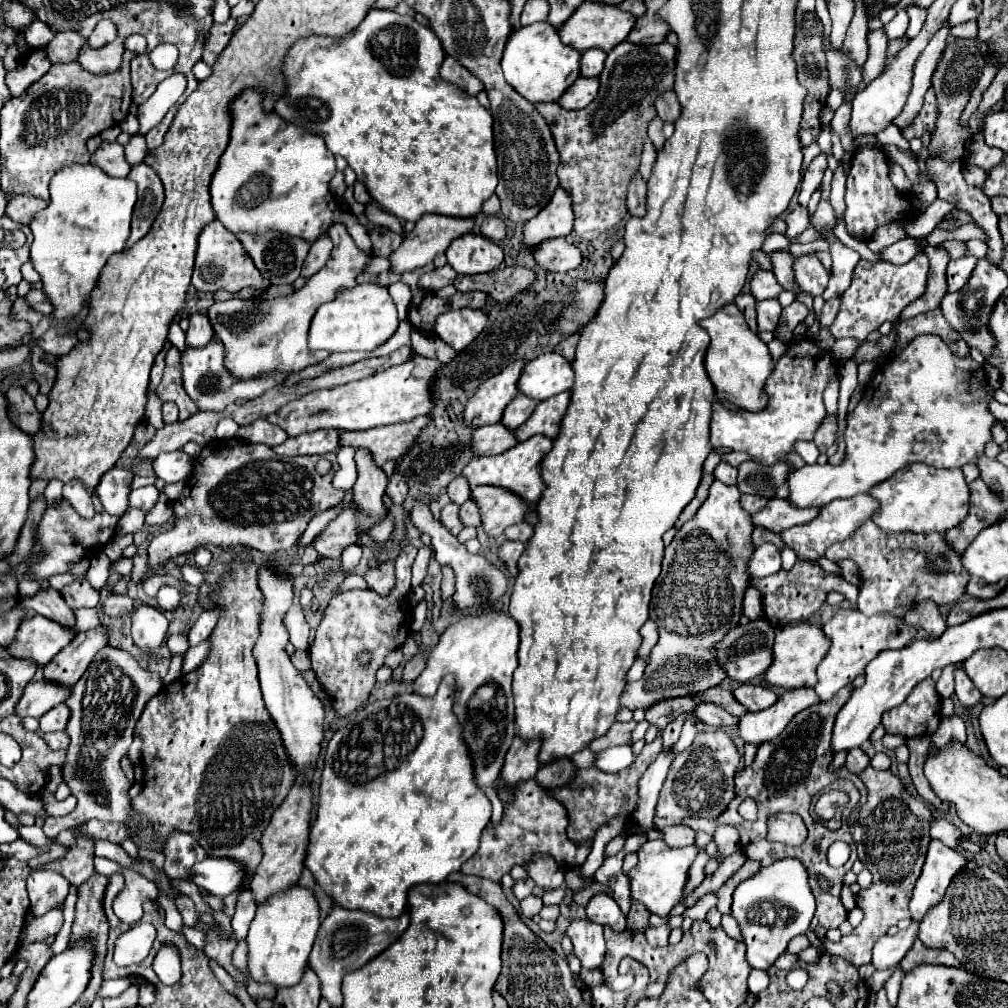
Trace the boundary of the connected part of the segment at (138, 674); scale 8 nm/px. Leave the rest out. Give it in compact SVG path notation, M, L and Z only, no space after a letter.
M108 645L100 649L100 653L96 653L92 665L74 685L66 701L70 709L70 719L66 725L70 745L66 751L62 777L70 785L74 797L78 799L78 805L64 817L48 817L44 821L42 829L50 839L56 839L60 831L72 829L90 819L112 823L136 817L136 813L132 813L128 797L130 781L120 769L120 759L126 755L132 743L132 731L144 705L156 693L160 693L162 687L164 683L160 675L144 669L128 651Z

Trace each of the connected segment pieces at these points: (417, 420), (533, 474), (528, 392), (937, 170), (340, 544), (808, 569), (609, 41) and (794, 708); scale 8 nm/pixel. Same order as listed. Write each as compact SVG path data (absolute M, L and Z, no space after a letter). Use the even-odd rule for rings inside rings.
M414 417L406 423L394 423L384 427L372 427L366 431L344 431L340 433L340 447L366 449L372 461L382 467L386 459L398 459L404 455L428 425L428 417Z
M534 435L522 443L518 443L516 447L504 451L502 455L490 455L490 457L478 457L478 459L472 459L466 467L464 467L464 477L468 477L470 481L470 487L476 487L476 485L494 485L494 487L502 487L502 489L508 489L512 491L514 495L522 497L528 505L534 505L538 503L542 491L546 489L544 487L544 481L540 477L540 459L552 449L552 439L544 437L544 435Z
M544 353L524 365L518 379L518 391L530 399L544 401L562 391L570 391L572 383L572 365L558 353Z
M926 159L930 171L936 175L936 187L938 187L938 199L942 201L948 201L952 203L956 209L960 211L966 211L972 219L974 219L974 225L978 225L984 233L986 233L986 245L988 245L988 253L986 253L986 259L992 261L992 265L1000 267L1000 261L1004 259L1004 243L1002 243L1002 237L1000 237L1000 231L998 231L998 215L992 211L992 205L990 205L990 199L984 195L982 189L978 187L972 187L964 181L962 177L962 161L956 161L956 163L944 163L940 159Z
M346 509L342 511L336 519L332 519L324 531L320 531L314 541L312 547L316 549L316 553L320 557L340 557L342 551L356 543L358 539L358 531L356 531L356 519L354 519L354 509Z
M798 561L794 565L794 569L790 569L790 571L778 571L770 577L750 581L750 585L754 585L762 593L764 619L772 627L778 629L778 627L808 621L810 615L814 615L822 607L822 603L826 601L826 595L830 591L836 591L836 575L822 571L820 565L814 565L810 561Z
M582 3L576 13L562 25L558 31L560 39L564 45L572 45L576 51L584 53L588 49L602 49L604 53L610 53L620 41L628 37L636 23L636 17L632 13L624 13L614 5L604 5L604 3Z
M814 689L786 691L772 707L760 713L746 713L744 717L740 717L738 723L740 739L752 745L762 745L766 741L772 741L784 731L784 727L796 713L808 709L810 705L816 705L818 701L820 699L816 697Z

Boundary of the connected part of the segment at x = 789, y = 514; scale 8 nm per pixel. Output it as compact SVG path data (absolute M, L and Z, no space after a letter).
M774 497L766 503L766 507L762 511L752 515L752 523L756 527L762 527L762 529L768 529L768 531L774 531L774 533L782 533L784 529L812 521L816 515L818 515L816 507L796 509L786 499Z

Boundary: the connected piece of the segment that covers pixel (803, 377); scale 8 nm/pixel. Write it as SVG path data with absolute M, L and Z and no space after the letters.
M798 339L788 343L786 355L778 361L772 375L764 385L768 403L760 411L732 411L722 401L712 405L710 443L714 449L724 447L730 451L746 451L762 465L774 465L792 451L796 441L812 441L818 425L826 415L822 393L832 379L834 365L830 353L822 351L810 339Z

